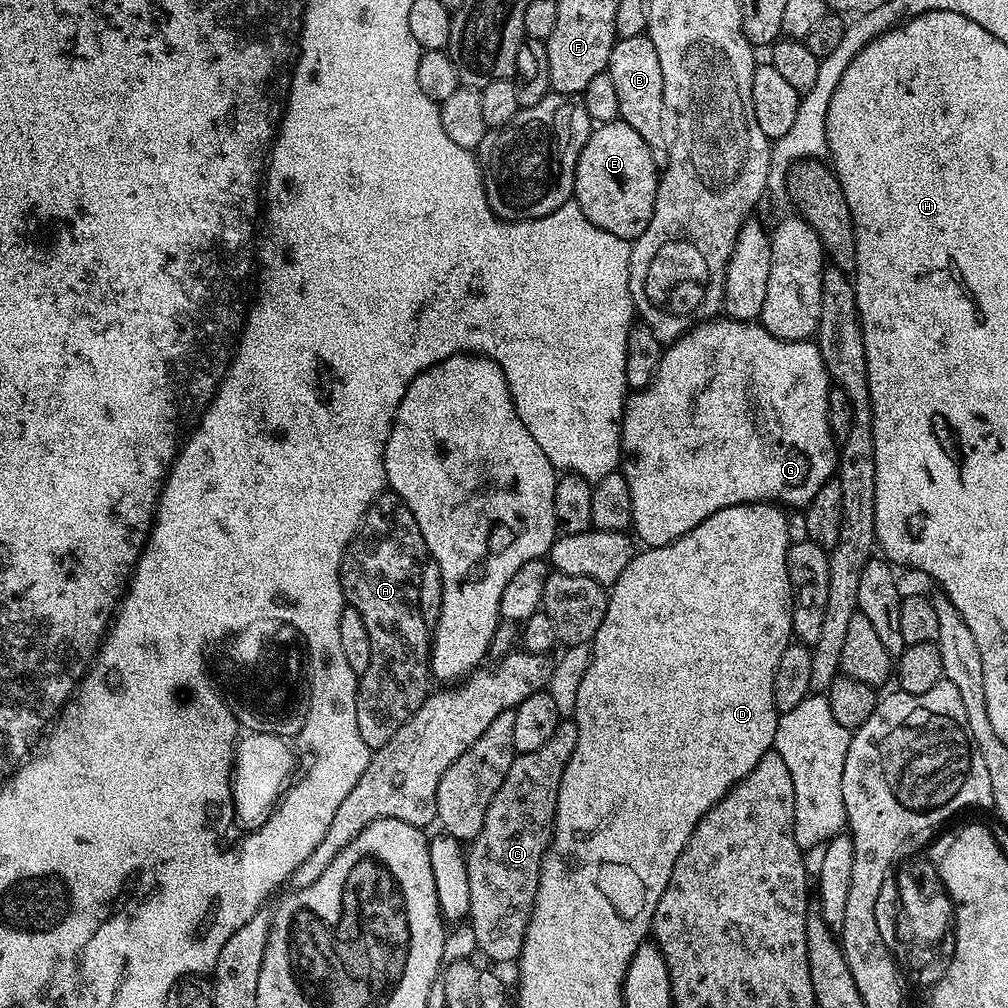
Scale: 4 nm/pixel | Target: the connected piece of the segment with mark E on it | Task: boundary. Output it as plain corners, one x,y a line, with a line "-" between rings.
617,118
593,127
586,146
582,146
582,154
578,154
572,191
575,204
594,226
629,242
638,239
646,226
650,226
659,185
650,146
642,142
642,137
631,126

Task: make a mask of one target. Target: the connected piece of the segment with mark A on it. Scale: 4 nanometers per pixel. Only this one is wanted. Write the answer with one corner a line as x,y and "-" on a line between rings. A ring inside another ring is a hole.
381,494
368,508
360,530
340,563
347,607
362,614
370,634
370,666
359,673
356,690
358,734
369,750
386,746
430,694
430,624
419,609
420,571
426,561
422,530
395,494

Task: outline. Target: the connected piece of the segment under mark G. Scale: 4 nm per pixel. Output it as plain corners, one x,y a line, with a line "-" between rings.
713,318
705,320
704,323
691,328
684,336
671,341
662,354
658,374
654,374
654,378
646,387
633,391
624,401
624,417
620,427
620,455
626,486
630,486
630,502
634,505
632,528
635,539
639,543
641,540
641,545
650,548
666,546
682,534
694,530
694,526
710,518
710,514
726,510
726,506
779,502
789,509
803,509
814,498
814,494
822,490
824,483
833,479
838,472
838,442
833,438
828,425
829,387
828,371
822,362
822,354
817,344
812,340
774,338
774,334
770,334
759,322

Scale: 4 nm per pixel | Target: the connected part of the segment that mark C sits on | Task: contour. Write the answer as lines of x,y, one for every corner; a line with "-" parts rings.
561,719
558,730
538,750
521,752
510,766
506,778
502,778
502,786
498,786
498,794
490,798
490,810
486,810
486,822
482,830
467,845
468,873
470,874
470,910
467,919
474,930
476,947
485,952
492,960
515,961
522,950
522,942
526,938
526,930
530,922
530,914
534,910
534,898
540,885
540,871
544,855
552,841
552,827
556,821
558,806
558,786
562,786
562,770
566,770
566,762
570,762
570,754
574,754
574,746
578,746
578,726
575,719

